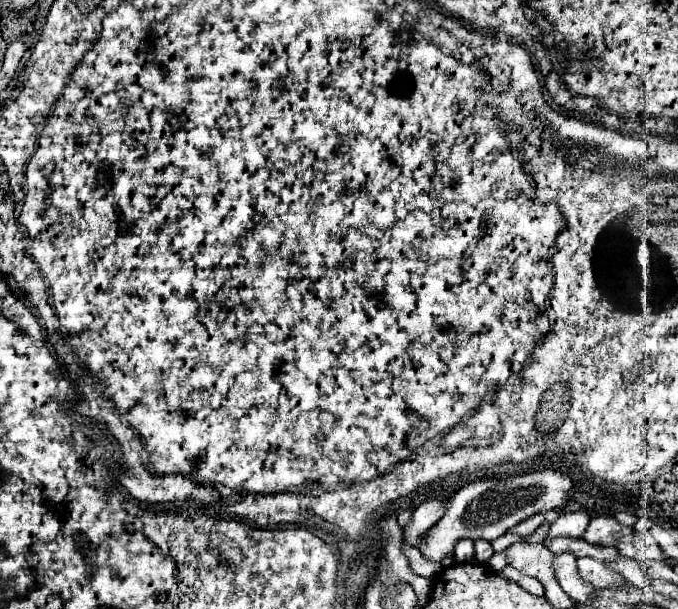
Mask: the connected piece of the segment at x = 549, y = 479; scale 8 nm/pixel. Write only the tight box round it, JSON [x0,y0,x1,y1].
[421,471,571,563]

